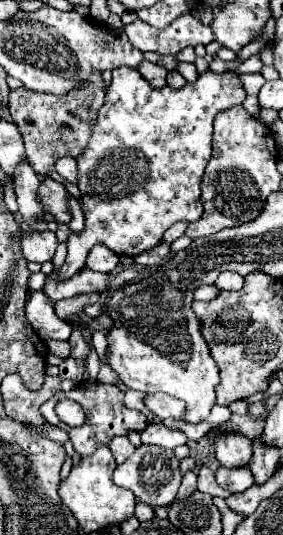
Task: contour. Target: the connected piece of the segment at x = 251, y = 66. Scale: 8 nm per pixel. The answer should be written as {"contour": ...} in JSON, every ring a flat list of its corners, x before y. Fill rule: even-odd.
{"contour":[[257,54,255,56,251,56,249,60,245,60,245,62,241,62,237,68,235,68,235,72,237,74,243,74,243,72,261,72,261,68,263,68,263,62,257,58]]}

